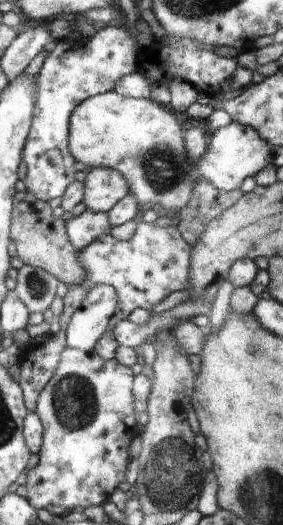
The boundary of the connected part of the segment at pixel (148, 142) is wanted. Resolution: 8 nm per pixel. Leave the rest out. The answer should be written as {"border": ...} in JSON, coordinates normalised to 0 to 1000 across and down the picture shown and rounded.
{"border":[[[399,171],[350,181],[325,181],[290,194],[247,227],[244,276],[261,305],[297,316],[375,318],[428,328],[456,349],[456,366],[491,385],[502,398],[562,398],[576,408],[594,400],[629,406],[678,377],[678,358],[608,358],[608,290],[650,282],[636,236],[622,232],[594,206],[537,189],[438,187]]]}

